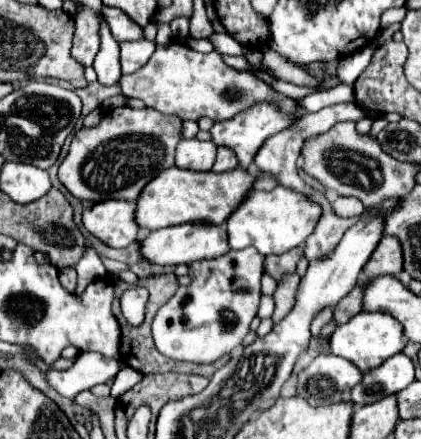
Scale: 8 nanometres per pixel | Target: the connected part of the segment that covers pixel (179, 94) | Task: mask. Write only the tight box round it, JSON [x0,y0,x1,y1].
[120,41,296,121]

